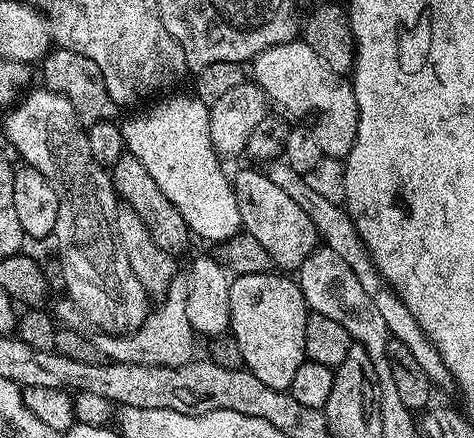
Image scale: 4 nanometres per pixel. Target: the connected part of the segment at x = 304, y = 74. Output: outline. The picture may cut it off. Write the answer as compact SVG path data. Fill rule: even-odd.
M293 40L271 46L270 49L255 55L251 61L251 81L263 88L275 105L277 102L286 113L293 114L297 118L295 120L297 123L303 124L314 134L323 157L341 160L347 158L358 130L358 104L354 100L351 81L345 75L326 68L325 62L314 53L314 48L310 48L310 44L306 44L303 40Z

